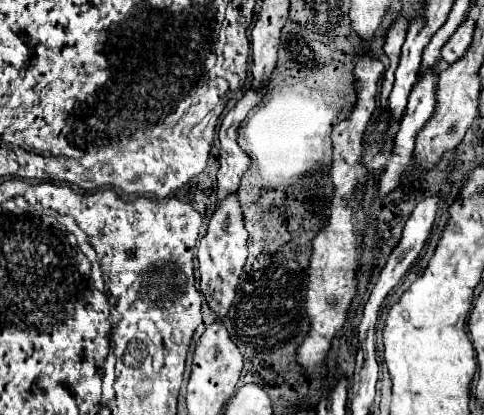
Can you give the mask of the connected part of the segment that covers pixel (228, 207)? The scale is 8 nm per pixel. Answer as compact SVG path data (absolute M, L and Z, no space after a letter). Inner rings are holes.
M229 193L225 199L221 199L217 203L217 209L213 211L213 217L207 225L207 233L201 239L199 253L197 253L199 271L201 271L201 277L205 283L205 297L217 317L225 317L225 313L229 311L229 307L235 299L239 275L241 275L241 269L247 259L247 237L249 237L249 233L245 229L239 197L237 197L237 193Z

